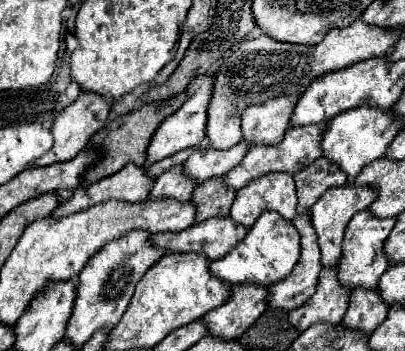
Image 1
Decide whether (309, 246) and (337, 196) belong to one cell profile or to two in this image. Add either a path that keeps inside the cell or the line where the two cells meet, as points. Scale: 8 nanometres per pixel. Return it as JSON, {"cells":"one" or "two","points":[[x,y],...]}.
{"cells":"two","points":[[310,211],[311,220],[313,226],[315,227],[315,232],[317,233],[318,243],[321,251],[322,265],[324,267]]}

